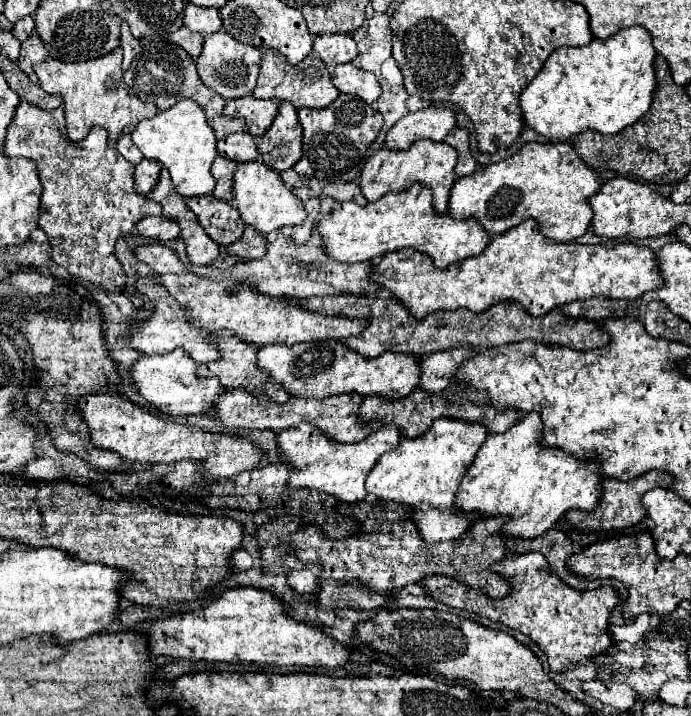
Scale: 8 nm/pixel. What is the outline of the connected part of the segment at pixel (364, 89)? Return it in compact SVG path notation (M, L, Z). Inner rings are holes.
M339 64L331 68L331 80L341 94L359 96L367 104L375 102L381 96L381 86L375 74L355 68L353 64Z

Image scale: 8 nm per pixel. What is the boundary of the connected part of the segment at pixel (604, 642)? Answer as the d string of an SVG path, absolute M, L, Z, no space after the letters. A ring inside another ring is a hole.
M527 552L515 558L505 558L503 562L495 562L493 568L497 568L495 572L499 572L511 584L511 592L501 600L487 598L485 594L471 590L465 584L447 576L423 578L421 586L425 586L427 596L441 604L473 612L481 618L501 622L507 628L527 634L545 652L549 668L553 672L565 672L569 668L575 668L585 658L607 652L607 648L611 646L611 638L607 634L609 614L619 602L619 596L611 586L577 592L559 580L559 576L549 568L541 552ZM499 566L503 568L503 572L499 570Z

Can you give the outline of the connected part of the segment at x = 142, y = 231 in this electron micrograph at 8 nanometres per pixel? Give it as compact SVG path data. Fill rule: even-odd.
M147 216L147 218L139 220L137 232L139 232L139 236L143 236L147 240L169 242L181 234L181 228L175 222L165 220L163 216Z

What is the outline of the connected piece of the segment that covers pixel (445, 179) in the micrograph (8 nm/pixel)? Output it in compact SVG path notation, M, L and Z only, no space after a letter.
M419 140L409 150L399 150L399 152L381 148L361 168L359 188L361 188L363 196L367 198L367 202L375 202L375 200L379 200L381 196L385 196L389 192L401 192L401 190L411 188L413 184L423 184L423 186L431 188L431 192L433 192L435 212L447 212L449 190L451 190L453 182L457 180L455 170L453 170L455 162L457 162L455 148L447 146L445 142Z

